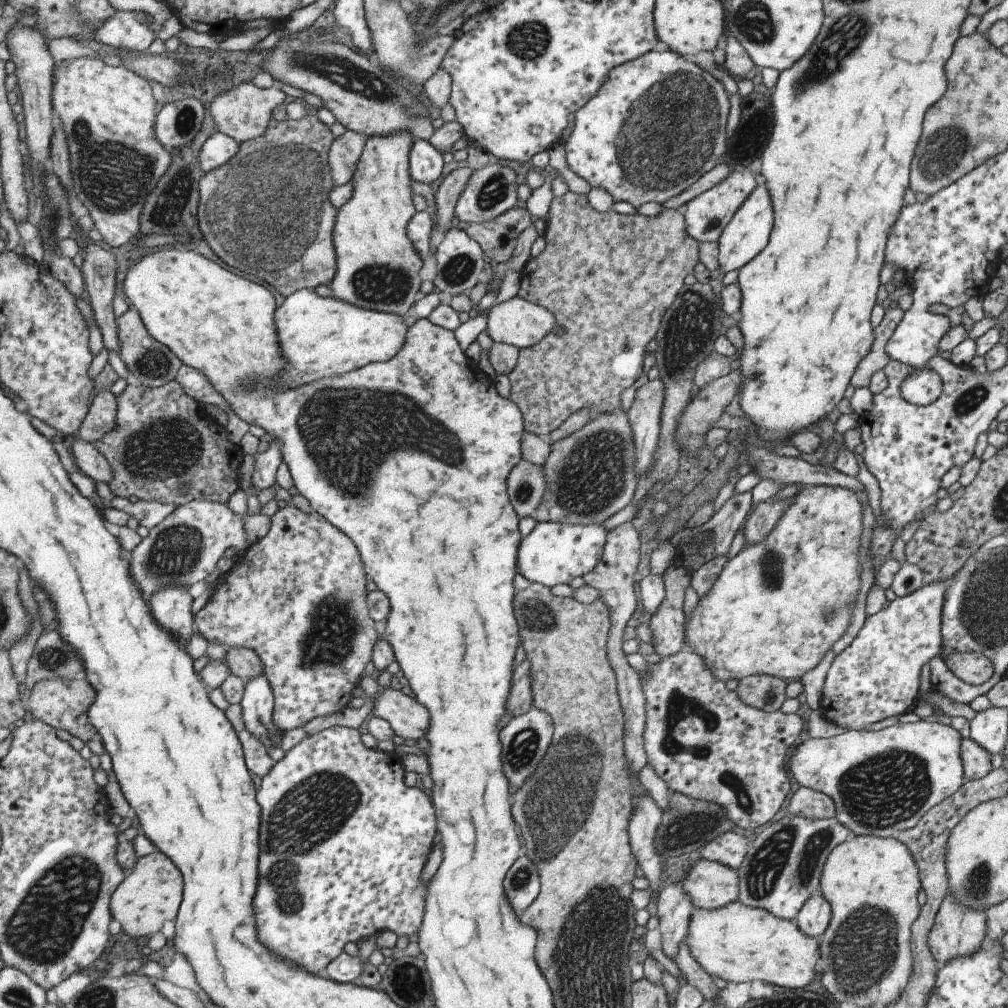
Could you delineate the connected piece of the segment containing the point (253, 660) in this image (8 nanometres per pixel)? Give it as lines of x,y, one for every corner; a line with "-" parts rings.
228,644
225,646
227,655
223,662
227,664
229,674
235,675
244,681
263,674
264,670
261,661
252,650
243,648
240,644

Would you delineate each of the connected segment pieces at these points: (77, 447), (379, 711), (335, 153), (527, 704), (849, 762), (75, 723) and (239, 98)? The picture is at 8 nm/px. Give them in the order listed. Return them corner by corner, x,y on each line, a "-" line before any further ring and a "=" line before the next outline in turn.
76,438
72,442
71,450
74,463
85,476
105,483
113,477
105,458
90,442
=
389,687
386,690
379,688
375,696
372,716
386,720
395,735
406,743
413,743
425,736
427,710
415,699
=
345,131
332,140
328,150
328,167
333,187
349,182
365,141
365,135
353,131
=
525,659
511,678
511,690
507,694
507,706
505,706
505,714
509,716
523,714
532,707
528,668
528,661
=
919,719
915,723
897,723
877,731
845,731
826,739
806,739
795,746
786,762
786,769
789,770
793,780
801,787
805,787
820,793
825,793
833,802
835,809
834,818
843,826
846,826
851,834
855,835
873,835
876,837
894,837
899,831
910,829
930,808
939,804
945,798
950,797
964,780
962,773
962,764
960,761
959,734
949,725
944,726
938,723
925,722
=
77,677
72,681
65,679
40,680
32,685
31,690
23,698
29,703
27,712
31,713
33,719
40,720
54,729
65,730
70,736
79,738
84,745
96,732
86,718
89,702
93,698
93,690
87,680
=
241,83
233,89
217,95
210,104
210,113
214,125
220,133
230,136
238,143
242,143
264,135
268,122
271,120
271,110
275,106
279,106
281,102
287,102
288,100
286,94
274,86
262,89
256,87
253,83

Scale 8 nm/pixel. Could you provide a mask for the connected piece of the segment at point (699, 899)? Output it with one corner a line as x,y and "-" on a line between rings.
699,859
687,868
680,887
693,907
713,910
736,900
738,876
735,869

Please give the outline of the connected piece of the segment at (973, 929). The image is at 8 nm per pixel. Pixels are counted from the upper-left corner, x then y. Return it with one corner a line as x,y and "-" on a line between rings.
947,893
942,900
941,906
935,915
933,924
929,929
926,943
931,956
938,968
946,962
959,957
967,957
985,946
987,911
978,911
963,907
958,901

